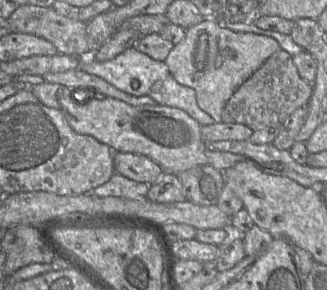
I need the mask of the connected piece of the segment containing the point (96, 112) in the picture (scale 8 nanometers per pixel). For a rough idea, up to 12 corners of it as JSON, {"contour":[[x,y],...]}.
{"contour":[[29,86],[72,129],[179,175],[208,163],[182,109]]}

